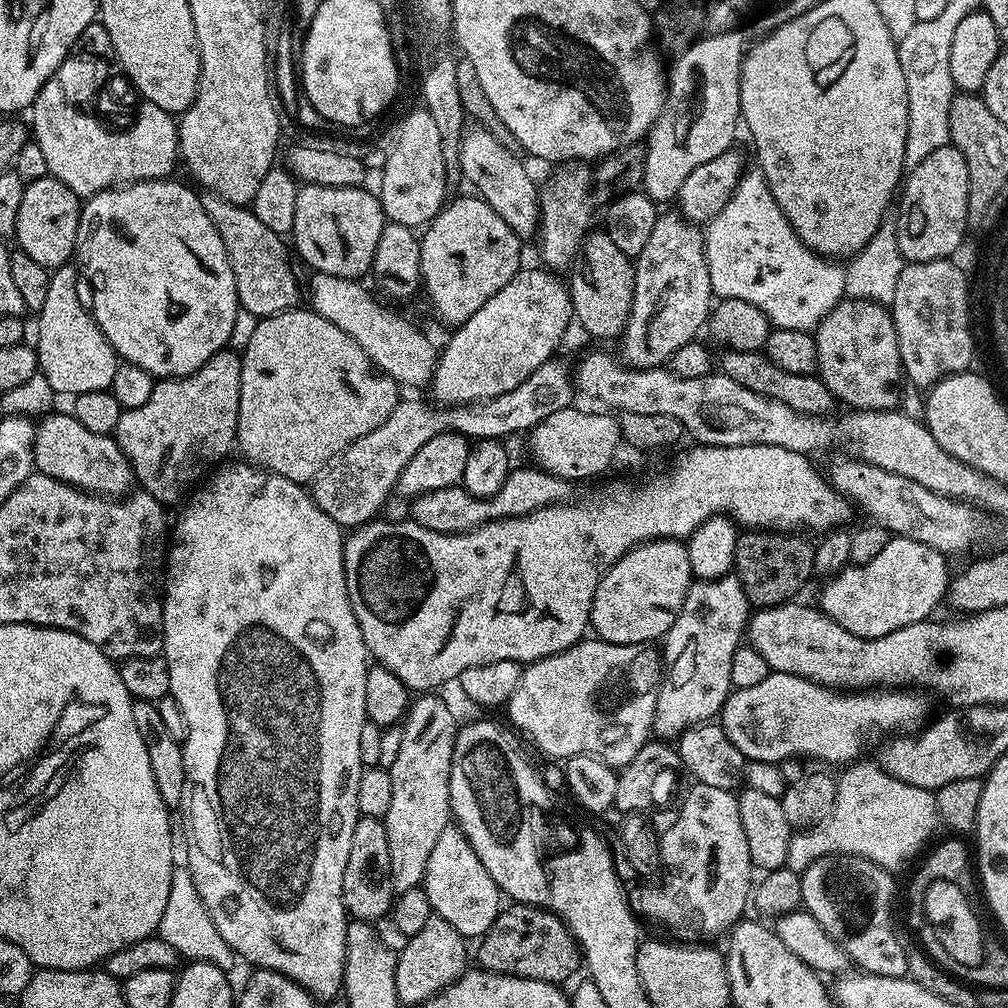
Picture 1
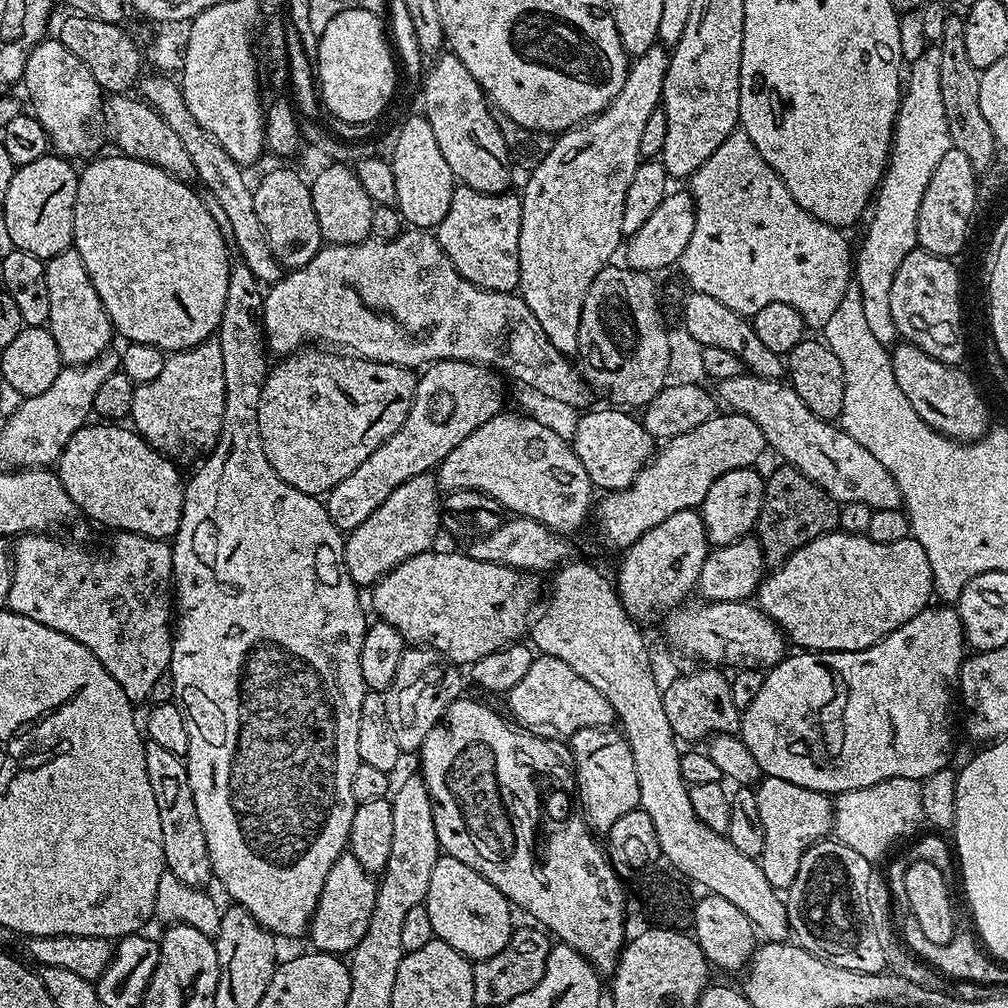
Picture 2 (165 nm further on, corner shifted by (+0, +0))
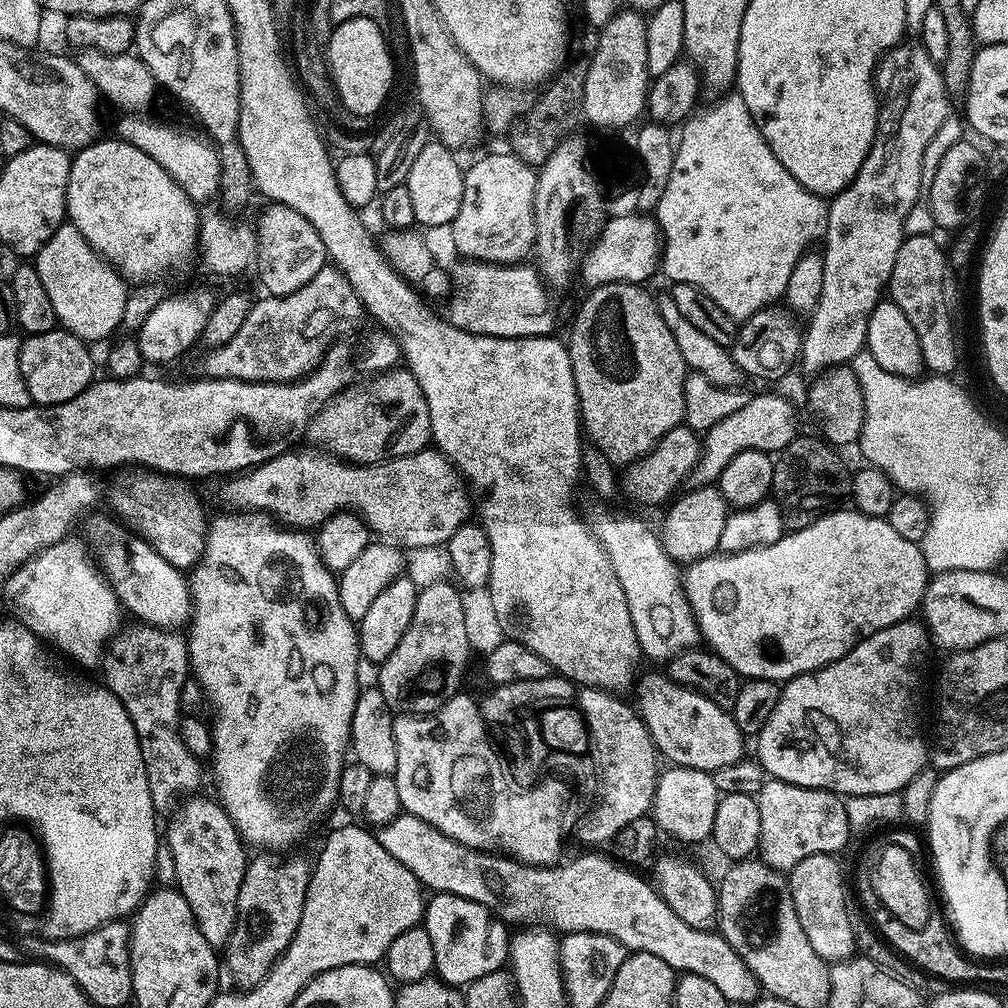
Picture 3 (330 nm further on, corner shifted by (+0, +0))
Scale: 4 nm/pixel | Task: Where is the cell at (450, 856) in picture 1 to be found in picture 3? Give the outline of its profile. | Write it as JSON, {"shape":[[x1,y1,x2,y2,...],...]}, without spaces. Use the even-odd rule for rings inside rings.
{"shape":[[450,892,435,893,427,901,422,926,430,934,430,942,434,945,435,975,448,984,473,984,486,974,501,971,509,963,509,929,494,918,486,906,470,898,455,896]]}

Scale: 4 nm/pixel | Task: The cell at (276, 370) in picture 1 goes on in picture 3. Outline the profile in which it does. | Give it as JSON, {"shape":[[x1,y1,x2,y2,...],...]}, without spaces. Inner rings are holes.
{"shape":[[396,366,364,379,368,380,361,379,359,382,349,384,315,410,308,421,307,438,309,437,316,444,321,444,324,447,321,449,325,453,349,464,380,464,383,460,391,460,394,456,414,454,429,447,432,439,430,410,426,406,422,386,418,386,414,374]]}

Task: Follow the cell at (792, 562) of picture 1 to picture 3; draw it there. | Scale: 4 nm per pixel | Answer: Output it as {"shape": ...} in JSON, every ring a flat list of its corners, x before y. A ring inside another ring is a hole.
{"shape":[[798,434,774,460,770,496,775,500,788,530,810,526,825,511,824,500,840,500,843,496,845,499,852,495,850,468,844,465,843,458,836,453,839,451,833,445,816,436]]}

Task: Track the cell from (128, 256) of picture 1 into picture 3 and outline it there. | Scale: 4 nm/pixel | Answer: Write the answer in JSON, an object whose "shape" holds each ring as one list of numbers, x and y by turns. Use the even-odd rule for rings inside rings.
{"shape":[[101,138,72,156,67,219,80,231,82,238,86,238,88,246,133,285,155,285,155,280,171,272,186,271,192,259,195,256,197,259,202,216,196,211,197,205,184,193,182,186,178,186,178,182,174,182,174,178,150,158,150,154,143,152,139,143]]}

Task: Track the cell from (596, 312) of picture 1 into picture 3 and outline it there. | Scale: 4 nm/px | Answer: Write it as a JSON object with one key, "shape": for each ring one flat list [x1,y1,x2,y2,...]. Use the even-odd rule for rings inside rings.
{"shape":[[604,284,601,288,591,289,587,293,589,296,581,302,580,309,576,312,576,321,572,324,572,337,566,340,574,374,574,386,580,399,580,418,583,429,591,443,596,444,598,450,602,450,602,454,606,454,606,458,610,458,610,462,617,466,627,466,646,455,671,428,681,427,684,418,684,383,690,369,682,358,682,350,678,350,678,342,674,342,674,334,670,334,670,326,662,322,657,297,655,295,652,297,646,289,647,287,638,284]]}

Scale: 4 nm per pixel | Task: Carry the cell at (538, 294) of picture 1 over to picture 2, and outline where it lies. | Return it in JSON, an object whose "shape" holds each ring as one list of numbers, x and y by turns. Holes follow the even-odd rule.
{"shape":[[437,360,435,364,427,365,416,381,414,402,410,406,410,414,406,414,406,422,402,422,398,431,385,444,378,446,378,450,374,450,374,454,370,454,370,458,366,458,366,462,362,462,362,466,350,474,350,478,342,478,342,482,327,493,326,507,330,522,334,522,341,533,353,532,362,526,362,522,366,522,366,518,370,518,370,514,374,514,374,510,378,510,378,506,382,506,382,502,386,502,386,498,390,498,390,494,394,494,394,490,398,490,398,486,402,486,402,482,423,472,432,472,446,458,446,454,450,454,450,450,462,442,462,438,478,430,478,426,490,418,500,415,505,407,503,382,499,371,471,364,469,360]]}

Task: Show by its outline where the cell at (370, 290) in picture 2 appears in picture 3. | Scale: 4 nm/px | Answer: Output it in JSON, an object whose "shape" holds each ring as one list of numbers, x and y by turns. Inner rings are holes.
{"shape":[[326,266,306,282,298,290,285,296,265,295,264,300,256,300,246,314,242,326,238,326,238,334,230,338,220,348,209,351,208,372,209,377,218,380,249,380,255,384,287,384,299,380,315,369,316,365,324,359,325,352,337,339,339,332,344,332,348,324,356,324,365,319,364,305,354,294,350,282,335,266]]}

